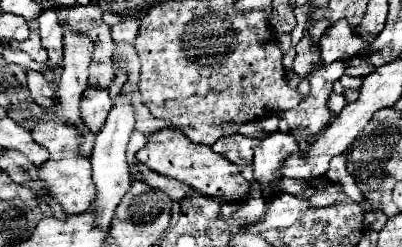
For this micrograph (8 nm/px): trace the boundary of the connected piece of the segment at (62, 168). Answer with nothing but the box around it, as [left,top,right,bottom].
[32,120,96,214]

